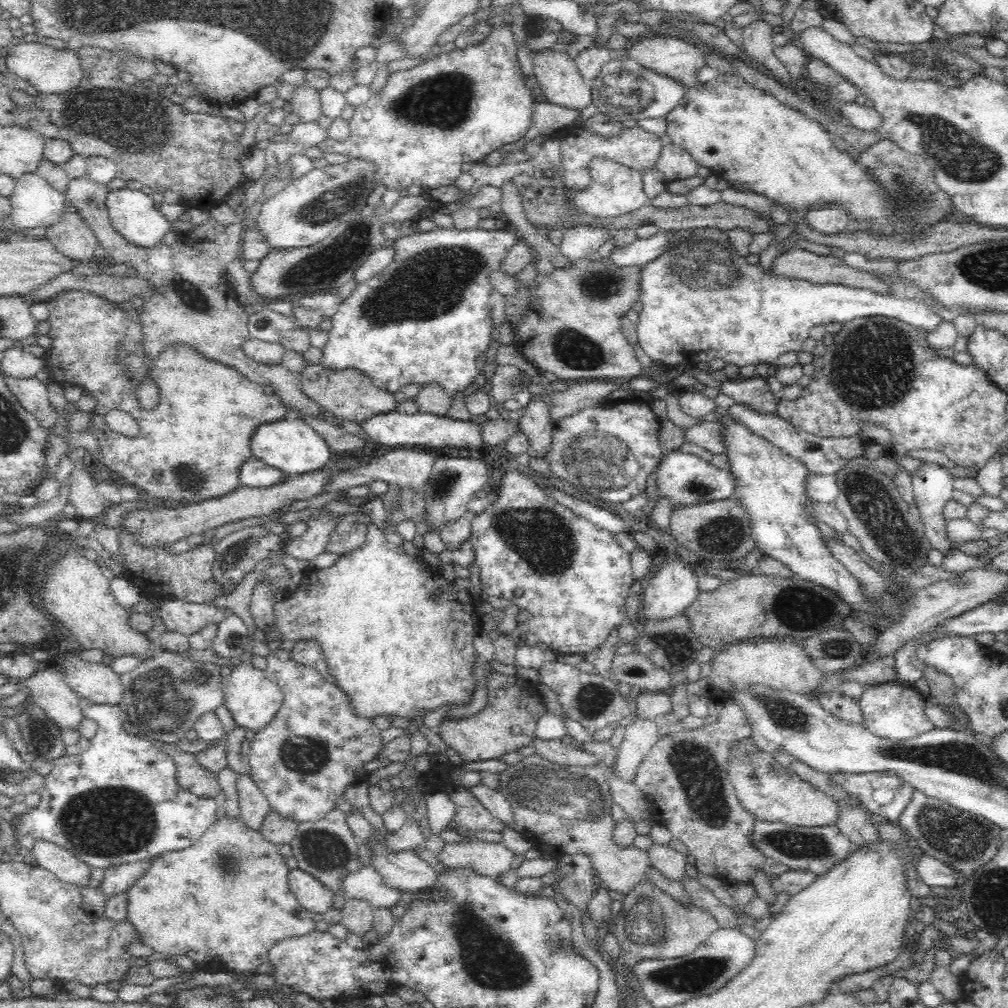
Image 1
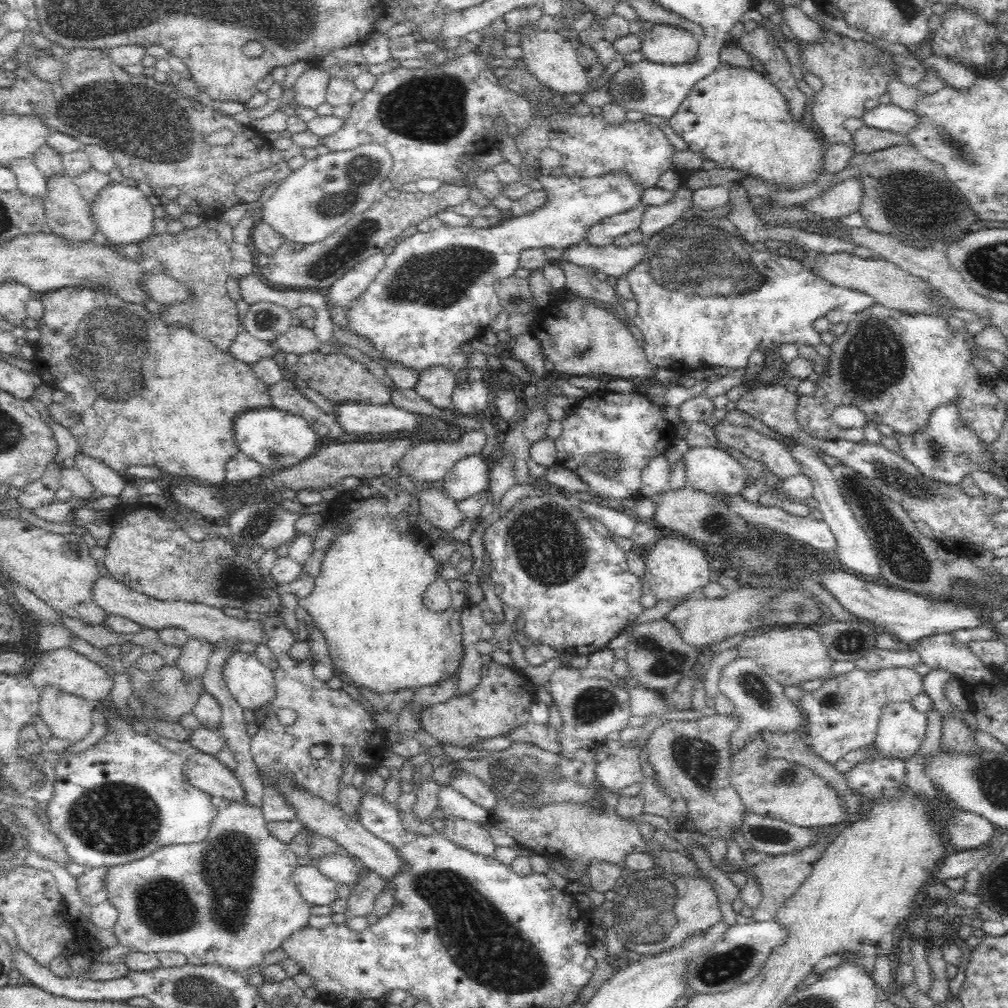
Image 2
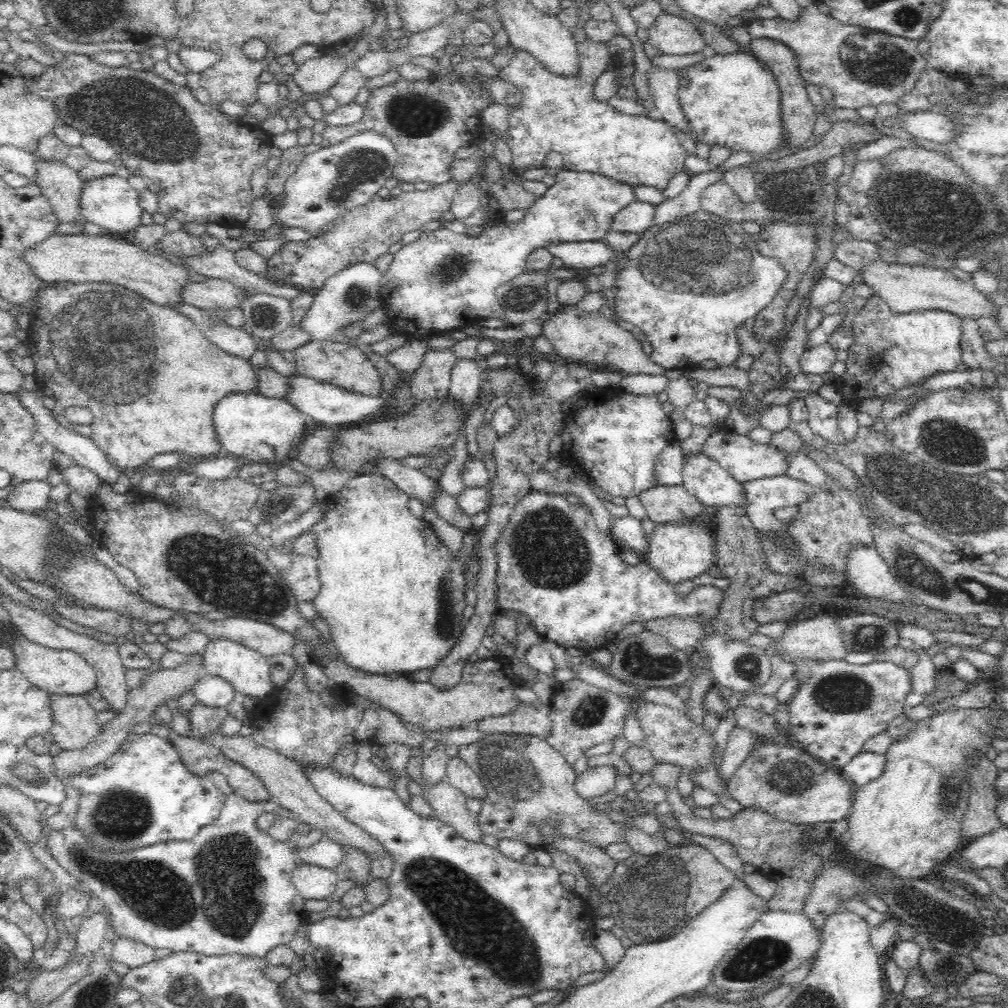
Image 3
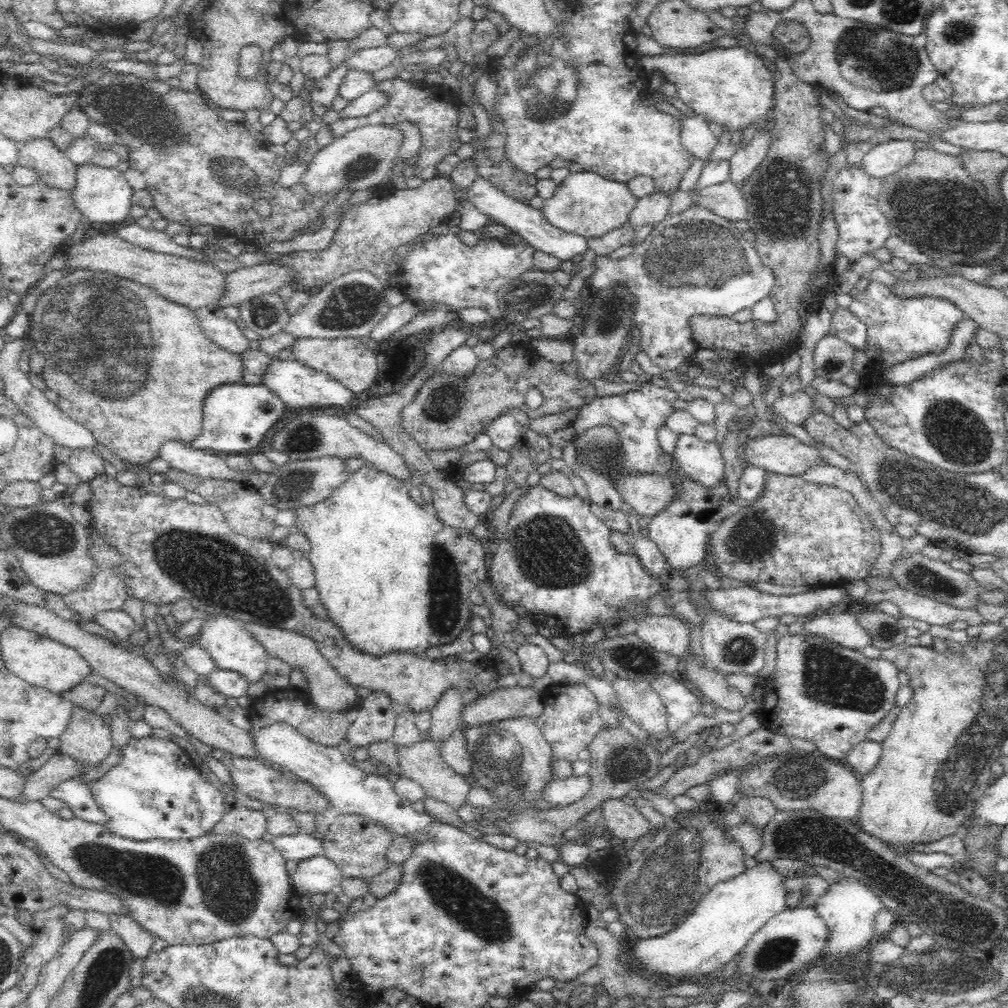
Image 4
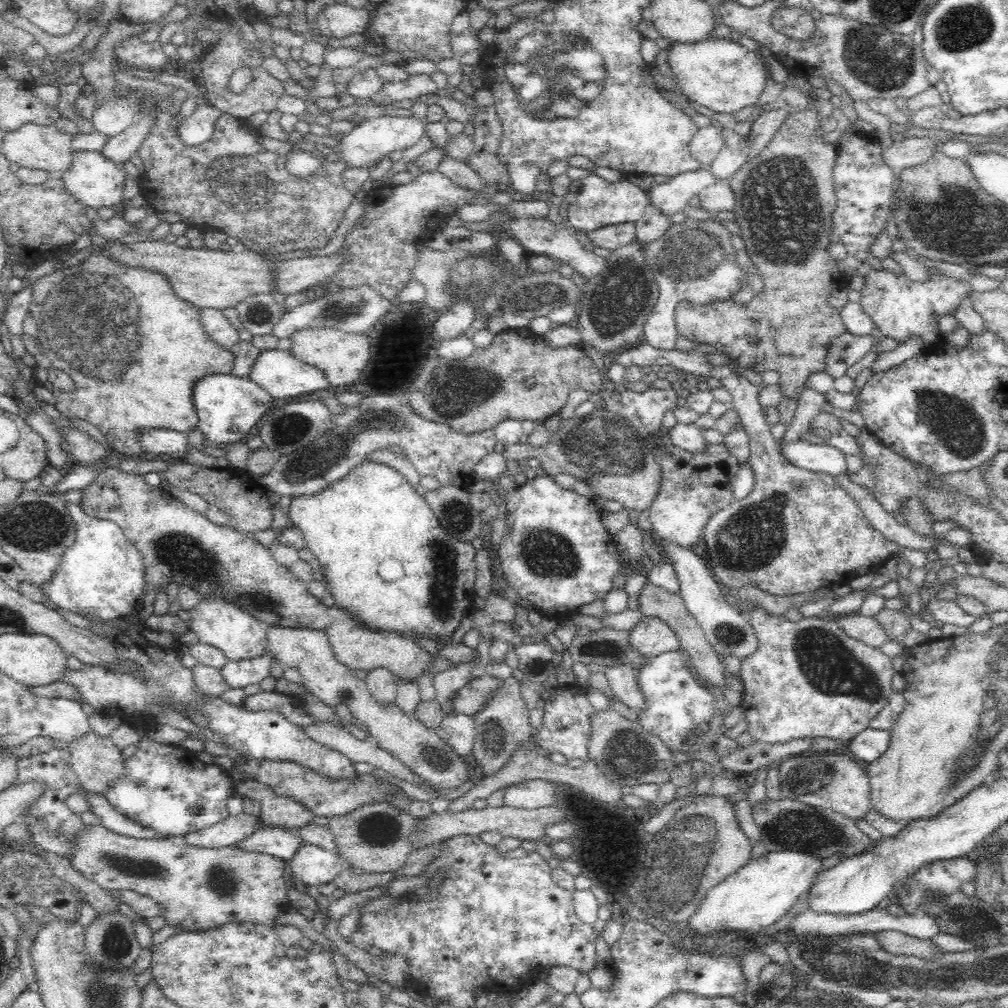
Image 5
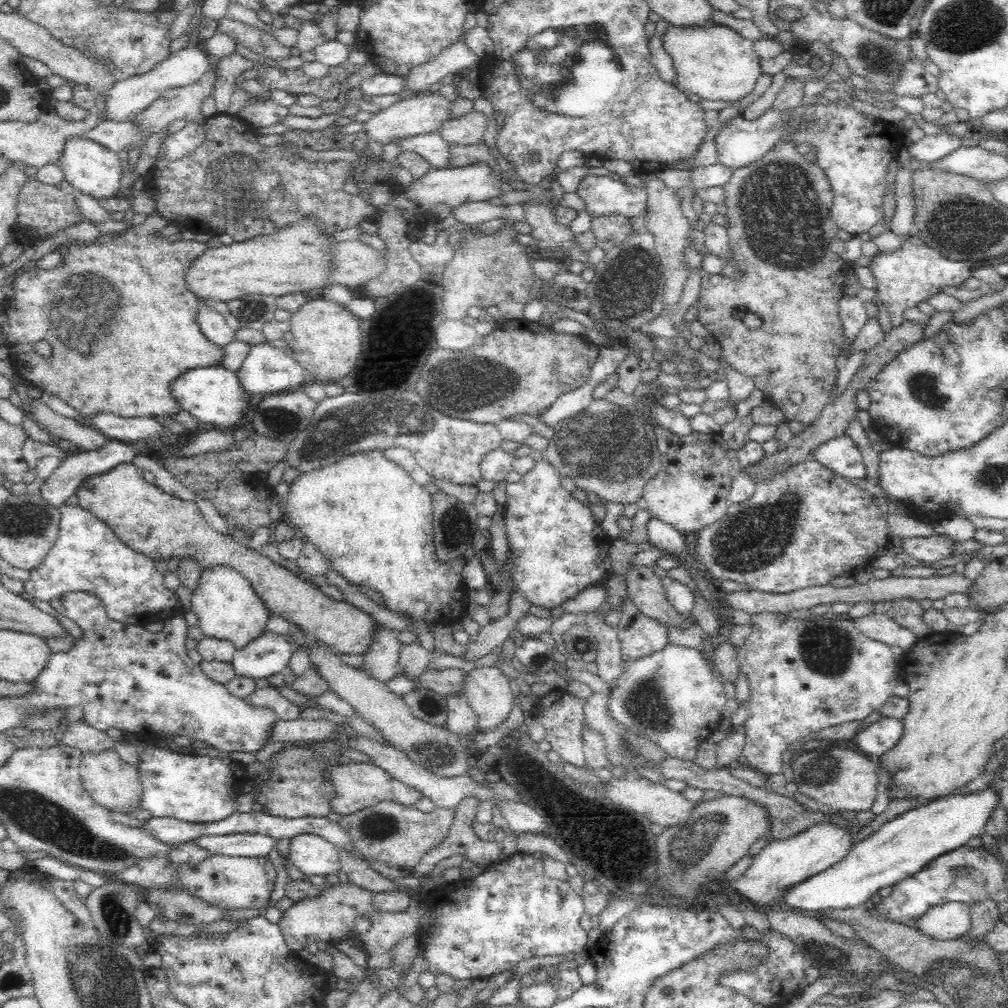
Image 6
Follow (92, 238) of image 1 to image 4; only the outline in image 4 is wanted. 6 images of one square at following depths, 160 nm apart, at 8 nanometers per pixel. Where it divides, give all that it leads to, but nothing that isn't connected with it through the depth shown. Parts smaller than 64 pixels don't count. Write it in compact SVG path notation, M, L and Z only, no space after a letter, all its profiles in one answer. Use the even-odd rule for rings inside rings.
M28 138L24 143L18 142L17 165L38 174L39 181L47 186L73 192L76 187L77 165L66 157L56 143L45 138Z

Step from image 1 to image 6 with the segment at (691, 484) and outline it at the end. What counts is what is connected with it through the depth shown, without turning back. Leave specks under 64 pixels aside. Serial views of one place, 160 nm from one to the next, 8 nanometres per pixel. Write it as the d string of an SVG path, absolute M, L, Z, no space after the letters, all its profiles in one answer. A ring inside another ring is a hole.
M845 432L817 446L811 458L816 458L826 468L833 470L845 479L867 478L862 452Z

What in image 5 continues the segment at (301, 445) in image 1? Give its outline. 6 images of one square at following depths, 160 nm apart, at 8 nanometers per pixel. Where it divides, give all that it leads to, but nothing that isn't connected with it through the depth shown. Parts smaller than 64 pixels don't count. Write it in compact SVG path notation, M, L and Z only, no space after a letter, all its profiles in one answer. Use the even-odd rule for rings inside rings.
M233 372L228 374L204 374L202 378L196 378L192 384L192 401L198 417L197 427L203 432L204 438L214 445L225 447L235 442L240 442L252 428L258 419L268 408L272 408L273 397L252 382L248 377L236 376Z

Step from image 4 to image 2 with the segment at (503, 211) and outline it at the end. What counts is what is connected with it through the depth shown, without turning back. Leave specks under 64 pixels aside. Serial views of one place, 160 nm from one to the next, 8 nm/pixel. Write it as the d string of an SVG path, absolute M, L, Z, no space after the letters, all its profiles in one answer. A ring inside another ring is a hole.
M582 241L564 249L562 260L586 270L591 267L608 276L619 278L640 263L644 259L644 254L644 242L622 248L612 243L596 247L594 244Z

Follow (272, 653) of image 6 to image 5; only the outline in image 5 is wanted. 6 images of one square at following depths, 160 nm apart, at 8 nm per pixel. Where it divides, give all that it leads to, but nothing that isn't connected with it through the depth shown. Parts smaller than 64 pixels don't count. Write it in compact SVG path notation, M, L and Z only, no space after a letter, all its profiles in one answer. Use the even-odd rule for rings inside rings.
M266 650L250 659L230 660L221 670L228 686L242 688L270 677L270 670L276 663L276 657Z

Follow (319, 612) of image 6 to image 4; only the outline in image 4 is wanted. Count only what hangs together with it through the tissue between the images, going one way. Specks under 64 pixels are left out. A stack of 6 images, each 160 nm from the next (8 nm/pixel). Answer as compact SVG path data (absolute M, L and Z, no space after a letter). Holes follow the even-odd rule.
M105 472L95 476L89 482L92 494L90 496L90 500L84 505L85 508L91 514L91 522L90 525L94 528L97 528L103 536L105 536L105 542L110 546L115 546L119 548L119 552L123 554L123 558L125 558L123 568L124 579L128 584L128 595L131 598L138 598L138 600L142 600L145 603L152 603L154 605L164 605L167 603L174 603L176 600L180 598L186 599L192 603L192 606L196 607L196 611L198 611L198 615L225 615L226 617L231 617L234 619L238 619L238 621L244 621L244 623L255 623L260 624L261 626L270 626L276 627L285 630L292 630L296 633L302 634L304 636L308 636L312 638L316 645L320 647L320 653L324 655L326 661L336 669L336 672L342 675L342 678L346 679L350 684L357 686L364 686L364 688L368 688L368 690L383 690L394 702L394 704L399 706L407 706L410 710L413 710L415 713L420 712L420 710L426 710L434 708L434 704L440 695L446 690L446 688L457 688L464 693L468 688L476 688L476 692L478 694L484 694L484 692L488 692L488 690L494 690L496 688L496 683L498 676L501 671L490 670L490 668L486 668L486 666L481 666L478 663L467 662L460 658L460 656L448 656L445 657L442 661L438 661L436 659L430 659L426 655L418 655L414 654L410 651L393 651L389 654L384 654L383 656L376 657L376 655L364 653L364 651L360 651L344 637L344 633L342 630L332 619L320 619L314 615L312 609L308 608L305 605L303 592L294 585L292 579L288 576L286 569L280 568L273 560L272 553L275 549L275 544L273 544L270 540L262 540L262 539L252 539L250 537L238 534L235 530L232 530L222 511L216 507L216 505L208 503L207 505L198 505L193 504L186 499L170 499L166 497L164 494L161 494L159 490L153 492L147 492L142 489L141 485L131 486L131 485L123 485L116 478L108 476Z

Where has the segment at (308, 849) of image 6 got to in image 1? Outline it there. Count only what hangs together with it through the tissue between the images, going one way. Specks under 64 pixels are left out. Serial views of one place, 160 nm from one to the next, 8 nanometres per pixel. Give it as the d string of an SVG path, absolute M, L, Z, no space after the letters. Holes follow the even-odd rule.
M298 868L291 870L288 879L291 891L307 911L323 914L332 908L333 892L320 879Z

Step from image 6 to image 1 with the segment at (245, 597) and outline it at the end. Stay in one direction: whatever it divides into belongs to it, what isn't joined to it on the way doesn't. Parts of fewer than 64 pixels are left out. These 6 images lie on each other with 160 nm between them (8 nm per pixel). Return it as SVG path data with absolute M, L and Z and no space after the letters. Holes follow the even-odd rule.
M247 651L235 661L234 670L230 676L224 678L226 683L223 686L223 691L226 708L236 720L236 725L242 726L246 731L258 733L274 718L274 714L276 714L283 701L283 694L279 686L268 679L265 670L252 665L253 658L253 654Z

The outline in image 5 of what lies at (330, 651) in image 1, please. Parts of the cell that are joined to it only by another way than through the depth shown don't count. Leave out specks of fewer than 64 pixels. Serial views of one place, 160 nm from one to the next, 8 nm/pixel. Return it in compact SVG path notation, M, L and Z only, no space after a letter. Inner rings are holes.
M368 458L364 459L360 464L356 465L344 478L332 482L328 488L320 490L318 494L294 496L288 508L288 514L293 524L303 533L304 546L314 553L314 556L320 561L324 576L326 590L336 599L336 606L347 609L348 613L352 613L362 625L370 627L376 631L388 631L398 633L400 635L410 635L412 638L434 639L435 637L450 637L456 628L460 626L465 616L470 613L473 607L474 582L476 576L475 556L476 550L470 542L460 542L452 538L444 528L440 526L436 515L432 512L429 504L426 502L427 496L418 495L415 487L406 481L406 477L398 473L396 469L390 467L386 463L376 463ZM387 558L398 560L402 564L404 575L396 580L384 581L378 573L378 566Z

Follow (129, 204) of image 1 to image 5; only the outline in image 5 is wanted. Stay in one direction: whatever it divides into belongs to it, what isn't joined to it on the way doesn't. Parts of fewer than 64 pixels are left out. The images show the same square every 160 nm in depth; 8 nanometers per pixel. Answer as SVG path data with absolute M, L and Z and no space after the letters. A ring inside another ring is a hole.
M73 151L72 165L59 175L66 191L84 206L100 208L101 206L118 206L123 203L124 182L129 180L121 165L110 161L98 151Z

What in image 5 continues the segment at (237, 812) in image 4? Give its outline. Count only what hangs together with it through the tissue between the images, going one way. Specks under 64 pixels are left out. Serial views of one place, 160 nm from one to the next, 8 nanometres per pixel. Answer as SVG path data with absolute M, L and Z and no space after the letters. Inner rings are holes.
M244 812L236 816L230 814L222 822L185 834L181 840L186 845L198 848L228 847L252 834L256 830L254 822L256 817L253 815Z

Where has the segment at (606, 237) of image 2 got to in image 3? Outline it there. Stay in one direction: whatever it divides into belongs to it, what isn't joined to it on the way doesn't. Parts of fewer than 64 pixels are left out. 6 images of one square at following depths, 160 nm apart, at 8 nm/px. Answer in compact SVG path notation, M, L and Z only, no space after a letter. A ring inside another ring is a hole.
M635 200L616 214L611 229L641 234L653 225L656 207L652 203Z

